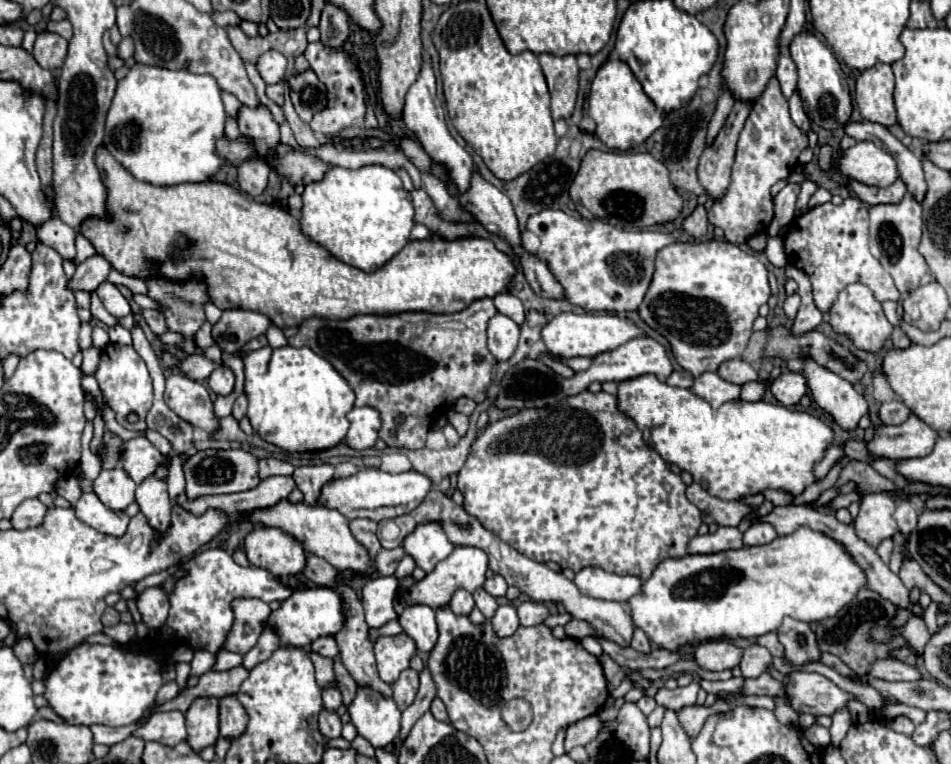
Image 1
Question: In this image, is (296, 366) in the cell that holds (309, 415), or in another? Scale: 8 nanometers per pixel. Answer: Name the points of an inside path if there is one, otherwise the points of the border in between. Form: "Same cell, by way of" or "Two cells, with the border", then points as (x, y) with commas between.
Same cell, by way of (309, 372)

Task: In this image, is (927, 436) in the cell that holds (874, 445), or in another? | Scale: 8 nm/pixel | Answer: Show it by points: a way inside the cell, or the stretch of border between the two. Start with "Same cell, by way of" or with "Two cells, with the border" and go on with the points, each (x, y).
Same cell, by way of (902, 442)

